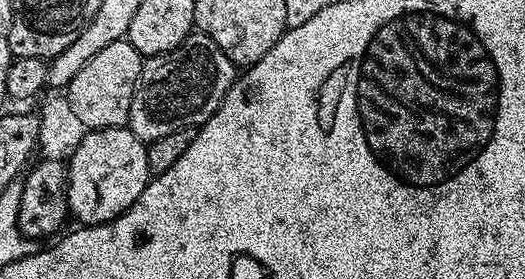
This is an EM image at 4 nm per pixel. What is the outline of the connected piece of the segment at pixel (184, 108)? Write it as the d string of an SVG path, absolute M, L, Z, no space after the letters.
M194 30L175 50L150 56L142 63L127 127L146 142L175 134L175 130L196 129L219 110L234 79L231 58L215 46L210 36Z

